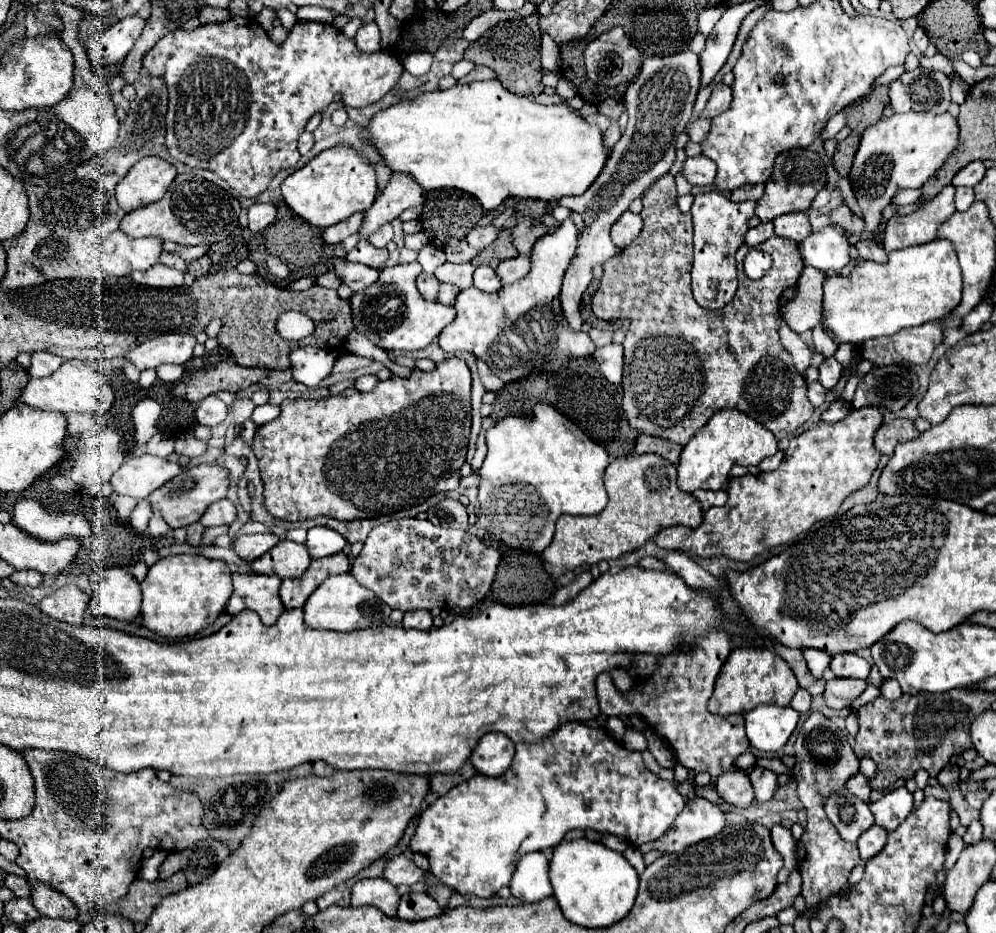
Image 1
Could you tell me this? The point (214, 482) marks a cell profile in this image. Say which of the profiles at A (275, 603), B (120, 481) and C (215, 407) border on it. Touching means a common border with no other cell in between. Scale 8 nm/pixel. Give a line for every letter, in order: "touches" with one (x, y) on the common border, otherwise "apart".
A: apart
B: touches (165, 483)
C: apart

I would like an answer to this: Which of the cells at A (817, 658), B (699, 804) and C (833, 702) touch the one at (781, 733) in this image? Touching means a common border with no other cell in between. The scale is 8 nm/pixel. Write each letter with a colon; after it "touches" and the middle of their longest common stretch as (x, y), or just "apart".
A: apart
B: apart
C: apart

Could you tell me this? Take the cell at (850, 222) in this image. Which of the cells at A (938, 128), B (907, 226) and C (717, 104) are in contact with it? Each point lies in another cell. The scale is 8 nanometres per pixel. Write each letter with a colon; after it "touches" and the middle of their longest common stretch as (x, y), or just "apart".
A: touches (864, 223)
B: apart
C: apart

